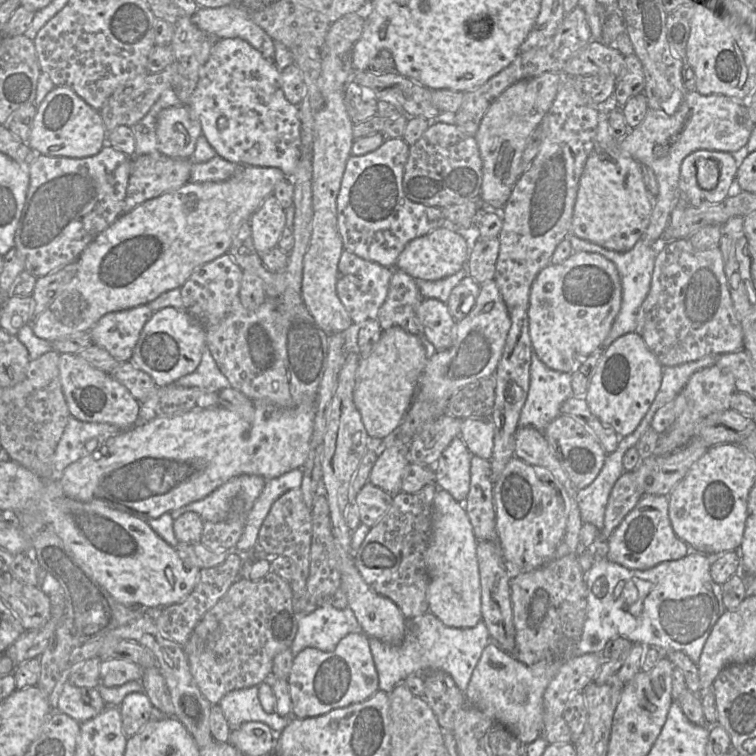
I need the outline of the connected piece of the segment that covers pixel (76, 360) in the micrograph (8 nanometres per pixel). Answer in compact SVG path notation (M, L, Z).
M71 353L60 354L59 370L62 390L72 417L84 422L111 424L120 430L130 429L138 423L140 401L110 373Z

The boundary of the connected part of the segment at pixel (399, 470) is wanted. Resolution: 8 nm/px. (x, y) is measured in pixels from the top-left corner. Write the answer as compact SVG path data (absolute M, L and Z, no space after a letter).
M406 444L386 448L374 463L369 482L391 495L401 492L402 476L409 464L408 452Z

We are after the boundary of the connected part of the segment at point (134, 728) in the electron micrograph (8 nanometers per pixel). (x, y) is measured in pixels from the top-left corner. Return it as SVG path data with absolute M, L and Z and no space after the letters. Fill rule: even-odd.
M144 692L131 693L124 697L119 711L122 730L130 737L138 733L150 720L152 704Z

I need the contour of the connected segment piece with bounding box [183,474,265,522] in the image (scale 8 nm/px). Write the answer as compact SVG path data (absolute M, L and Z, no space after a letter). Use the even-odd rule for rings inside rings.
M258 475L234 477L205 498L183 506L183 513L191 511L197 513L203 521L221 522L228 518L233 503L239 500L248 514L264 485L265 479Z

